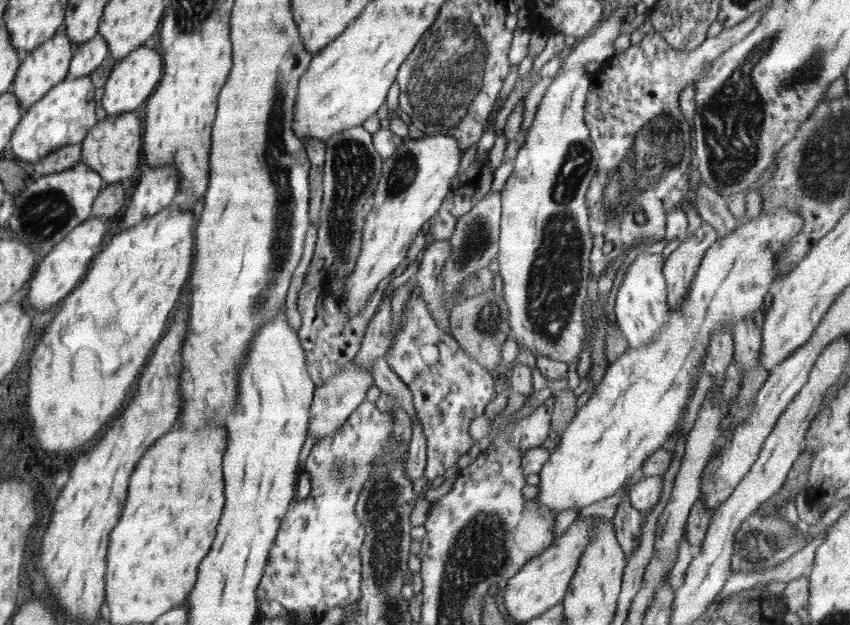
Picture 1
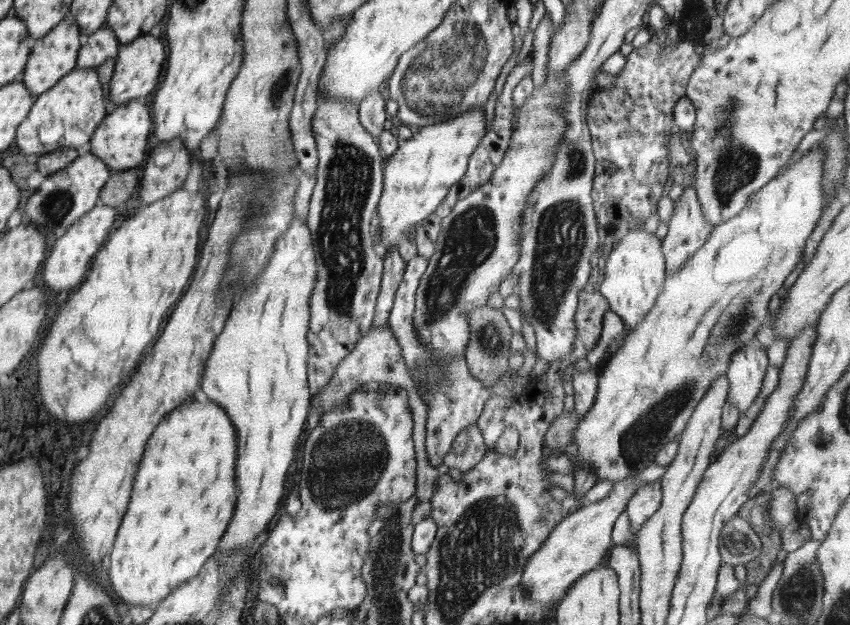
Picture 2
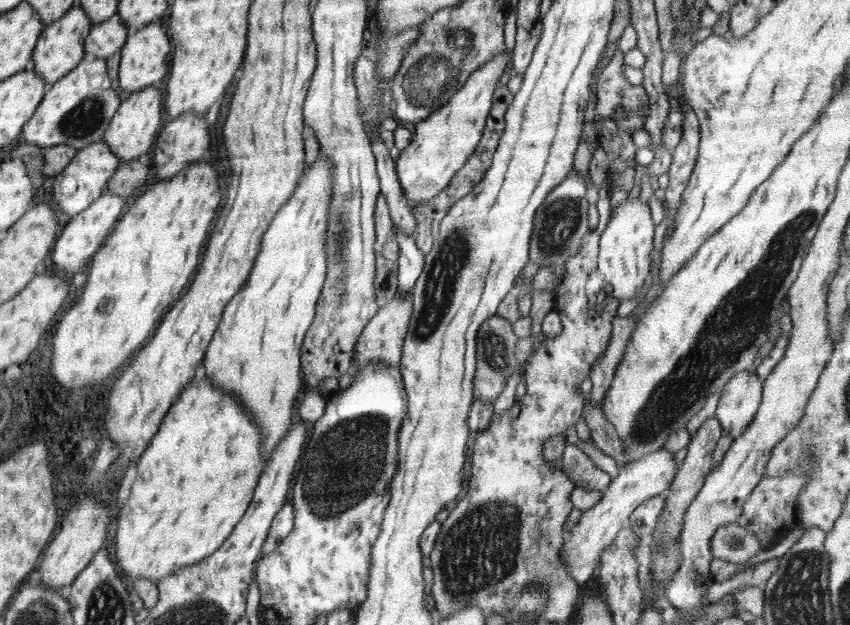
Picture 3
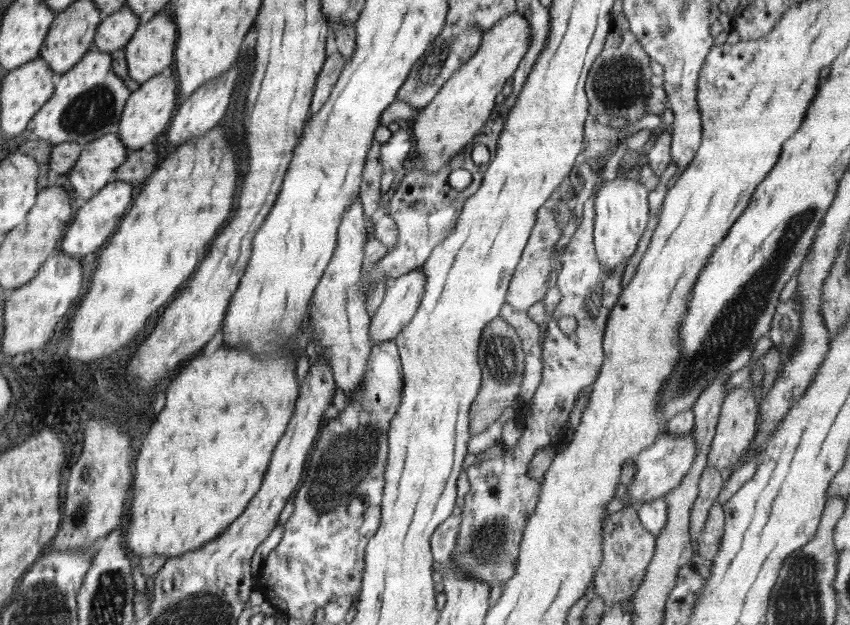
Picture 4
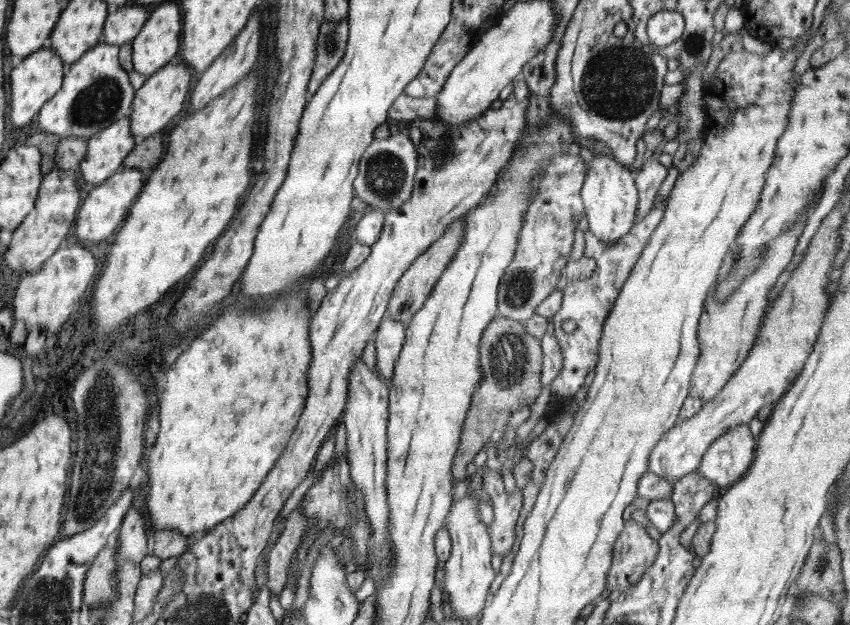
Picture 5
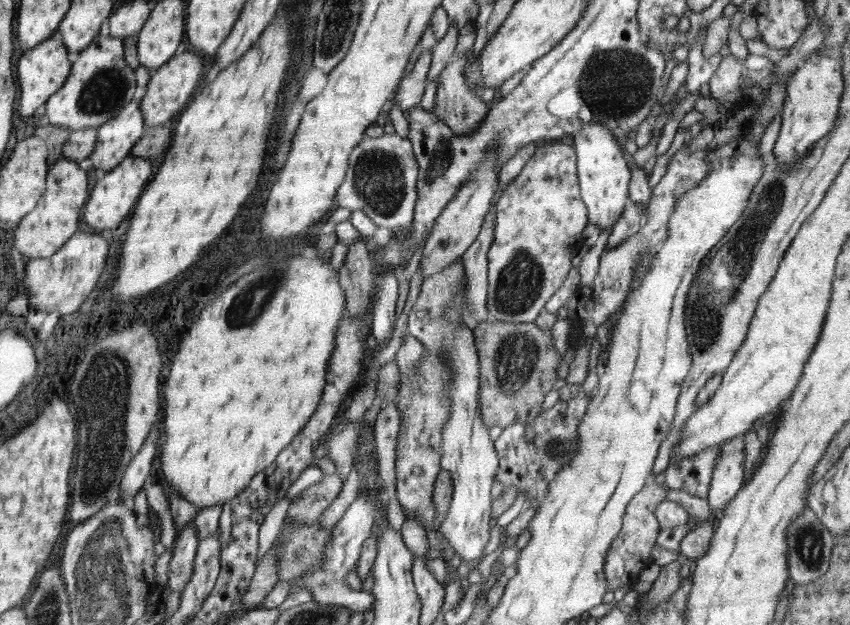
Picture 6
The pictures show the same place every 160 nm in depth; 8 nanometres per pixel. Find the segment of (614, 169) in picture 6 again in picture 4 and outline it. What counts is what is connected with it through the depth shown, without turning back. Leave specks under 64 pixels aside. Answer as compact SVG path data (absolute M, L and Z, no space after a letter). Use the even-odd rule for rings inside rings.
M616 177L604 181L593 200L594 228L593 241L595 255L601 262L602 273L610 275L617 267L626 267L631 256L636 252L638 240L649 220L648 193L644 183L632 178Z

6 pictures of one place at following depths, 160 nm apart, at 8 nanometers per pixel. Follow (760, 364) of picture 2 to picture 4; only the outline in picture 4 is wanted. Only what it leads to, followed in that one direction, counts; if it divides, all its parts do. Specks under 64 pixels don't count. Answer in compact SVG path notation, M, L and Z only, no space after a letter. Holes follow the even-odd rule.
M743 387L730 390L728 397L722 403L715 435L710 445L710 452L707 456L708 469L716 469L724 475L729 475L734 465L742 464L757 433L758 413L759 408L751 390Z

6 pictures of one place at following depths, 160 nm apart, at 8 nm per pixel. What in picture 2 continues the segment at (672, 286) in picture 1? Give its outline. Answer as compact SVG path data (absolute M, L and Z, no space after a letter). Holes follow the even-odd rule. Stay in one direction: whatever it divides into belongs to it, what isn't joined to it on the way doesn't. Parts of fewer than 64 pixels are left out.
M684 187L667 223L668 232L661 242L665 272L673 275L698 250L714 226L703 218L695 187Z

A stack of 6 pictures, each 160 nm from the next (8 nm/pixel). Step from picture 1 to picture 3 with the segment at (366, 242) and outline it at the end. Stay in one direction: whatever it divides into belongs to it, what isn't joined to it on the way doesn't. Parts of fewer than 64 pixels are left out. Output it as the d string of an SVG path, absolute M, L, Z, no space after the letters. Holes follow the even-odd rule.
M508 51L494 55L493 59L468 76L467 81L439 109L415 124L410 145L400 152L395 164L401 187L411 208L433 199L443 191L474 152L483 136L498 80L502 78L510 62L510 56L511 52Z

